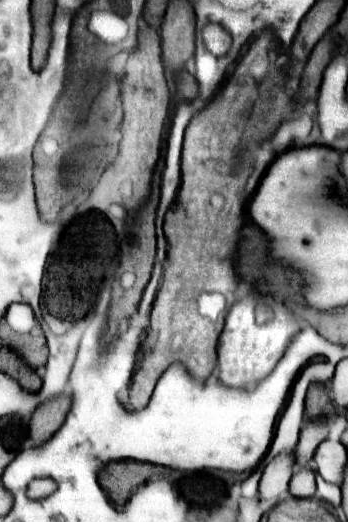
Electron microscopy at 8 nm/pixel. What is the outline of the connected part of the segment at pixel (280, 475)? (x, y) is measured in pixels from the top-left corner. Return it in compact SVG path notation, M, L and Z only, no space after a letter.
M279 454L275 456L267 466L259 482L259 498L265 504L275 504L279 498L283 498L289 490L289 480L293 476L295 468L295 456L291 454Z

